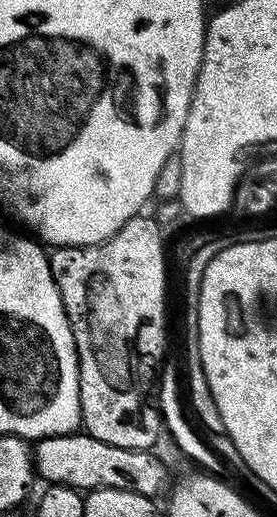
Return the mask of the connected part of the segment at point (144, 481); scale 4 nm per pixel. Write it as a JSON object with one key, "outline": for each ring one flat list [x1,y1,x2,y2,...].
{"outline":[[81,431,40,438,33,447,34,470,48,484,62,484,76,490,115,489,135,491,153,499,168,488,167,469,154,452,114,447]]}

